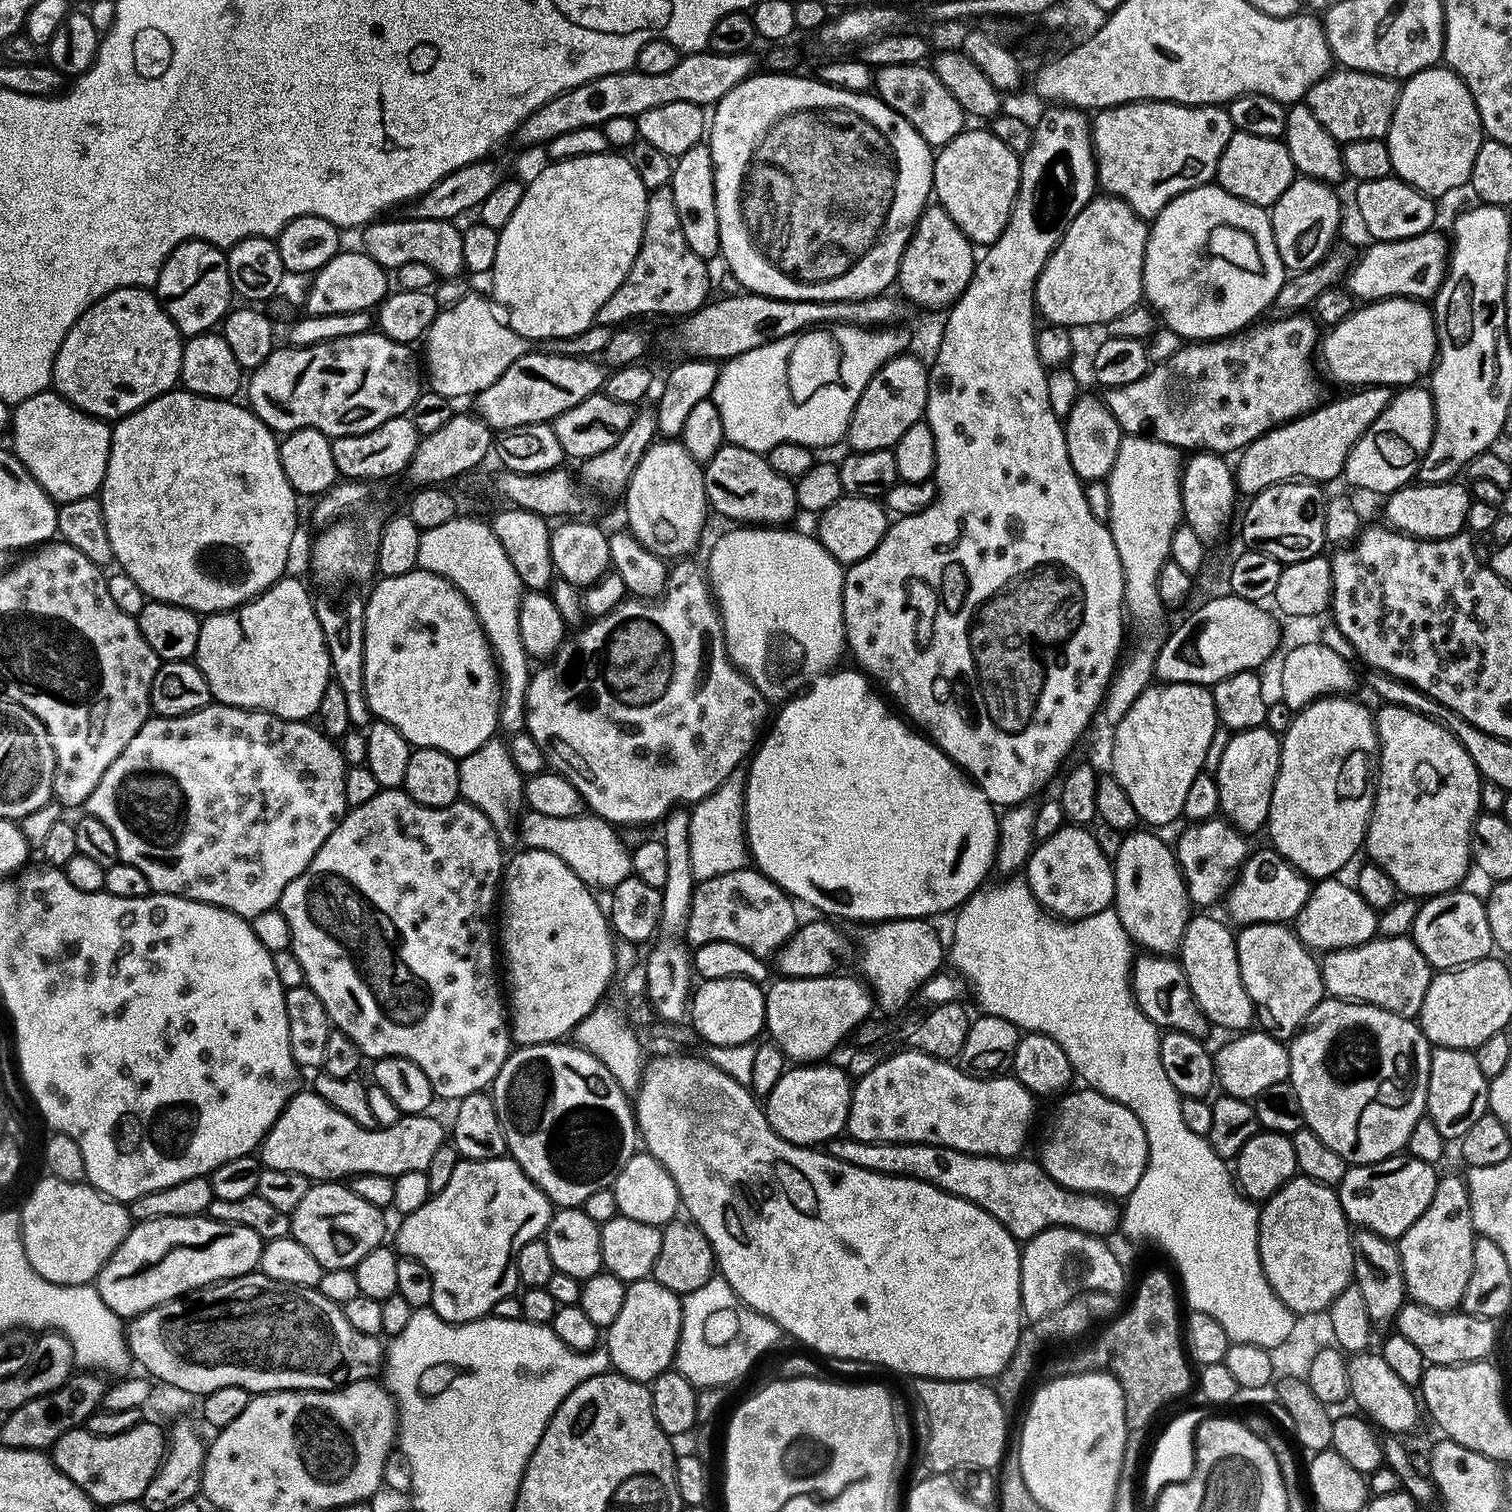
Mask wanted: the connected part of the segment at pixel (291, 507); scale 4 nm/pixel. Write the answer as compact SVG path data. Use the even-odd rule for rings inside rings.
M173 390L167 392L164 396L154 398L146 406L142 406L138 410L134 410L129 416L122 416L115 421L112 428L112 449L110 450L110 458L106 466L106 474L104 481L98 493L98 499L102 506L102 514L106 518L106 534L110 534L110 546L112 547L112 555L115 563L127 574L130 578L134 578L134 582L138 582L138 586L144 591L145 597L153 600L161 600L162 602L170 602L177 604L183 608L189 608L191 612L197 614L215 614L217 612L226 612L234 608L240 607L241 604L247 604L248 601L261 596L271 584L277 584L279 580L289 571L288 555L292 552L292 539L296 536L296 500L298 501L298 493L290 486L290 482L286 478L286 474L282 470L282 462L280 461L280 445L278 443L277 433L261 422L261 420L252 413L252 409L245 406L243 403L233 402L232 400L215 400L209 396L195 396L187 390Z

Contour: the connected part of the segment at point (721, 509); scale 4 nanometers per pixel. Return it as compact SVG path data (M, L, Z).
M725 442L721 448L717 450L714 454L714 458L710 458L707 462L703 465L704 470L704 489L706 490L706 494L708 495L708 503L710 505L711 511L713 513L716 512L720 516L725 516L728 520L736 520L732 522L739 522L741 525L744 526L780 526L783 525L785 522L784 520L788 520L791 518L792 515L797 515L798 509L796 506L796 485L793 481L789 480L788 477L783 476L782 474L778 474L778 470L774 470L774 466L770 466L770 462L768 461L767 455L758 453L758 452L751 452L748 449L743 449L742 446L734 445L729 442Z

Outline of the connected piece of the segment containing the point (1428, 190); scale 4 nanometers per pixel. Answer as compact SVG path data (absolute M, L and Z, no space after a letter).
M1447 66L1427 68L1403 81L1386 137L1392 170L1400 179L1413 184L1420 192L1425 192L1427 196L1433 198L1444 196L1447 192L1462 187L1463 184L1465 187L1472 179L1474 158L1478 158L1478 150L1485 138L1486 133L1480 121L1478 106L1464 79L1451 68Z

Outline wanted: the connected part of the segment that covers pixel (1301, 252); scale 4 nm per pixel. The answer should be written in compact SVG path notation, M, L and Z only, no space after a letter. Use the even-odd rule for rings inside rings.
M1297 178L1282 194L1282 198L1278 198L1275 204L1271 205L1274 242L1278 246L1278 254L1289 273L1295 274L1310 270L1319 260L1323 260L1337 243L1336 231L1340 228L1340 200L1336 197L1336 191L1333 185L1325 184L1323 180Z

